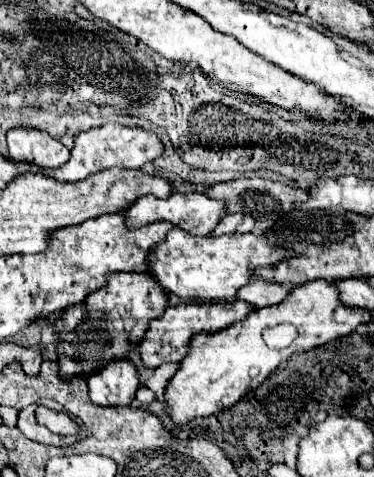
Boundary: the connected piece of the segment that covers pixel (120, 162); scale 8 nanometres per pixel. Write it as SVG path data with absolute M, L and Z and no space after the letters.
M104 124L100 128L92 128L86 132L80 132L76 136L76 146L70 152L70 160L66 164L62 164L56 170L40 170L36 168L38 174L44 174L46 178L58 180L58 182L78 182L84 180L90 174L102 172L104 168L132 168L138 170L142 168L146 162L156 160L162 154L162 142L158 140L156 134L142 130L142 128L128 128L128 126L120 126L120 124Z

